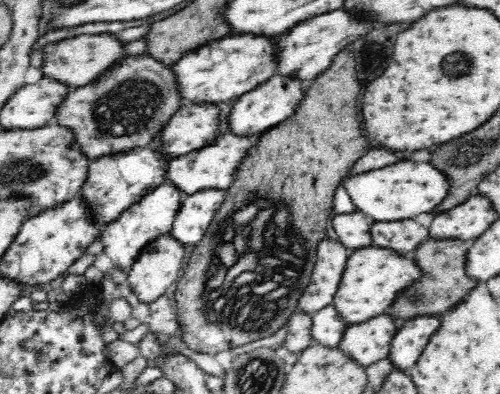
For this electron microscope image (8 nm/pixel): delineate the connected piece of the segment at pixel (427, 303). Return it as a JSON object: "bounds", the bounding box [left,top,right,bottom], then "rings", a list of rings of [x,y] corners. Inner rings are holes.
{"bounds":[387,239,478,324],"rings":[[[430,239],[422,247],[418,247],[414,257],[424,275],[394,302],[387,313],[393,315],[398,324],[402,324],[414,316],[452,311],[458,303],[462,303],[478,287],[478,281],[472,279],[466,271],[466,255],[469,254],[472,243],[474,241],[462,241],[462,239]]]}

